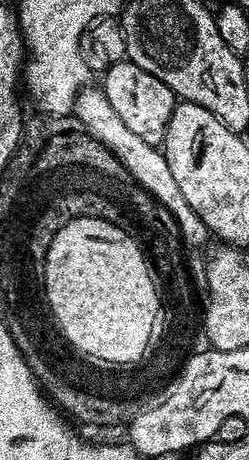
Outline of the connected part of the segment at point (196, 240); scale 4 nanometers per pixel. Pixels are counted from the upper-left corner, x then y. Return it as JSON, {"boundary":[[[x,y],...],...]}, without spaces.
{"boundary":[[[100,87],[83,88],[75,99],[74,106],[79,110],[82,121],[90,127],[92,136],[106,145],[107,149],[124,164],[125,169],[129,170],[129,174],[133,176],[136,183],[175,219],[184,245],[203,244],[209,240],[205,222],[201,222],[201,218],[197,218],[193,206],[189,206],[189,202],[185,202],[185,194],[181,194],[181,190],[177,187],[177,181],[173,179],[173,173],[169,170],[169,162],[163,157],[162,151],[156,145],[137,138],[137,134],[133,134],[133,130],[129,130],[129,126],[125,126],[125,122],[121,122],[117,110],[113,110],[112,103],[109,102],[108,96]]]}

